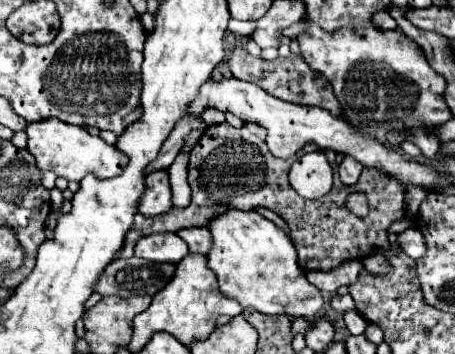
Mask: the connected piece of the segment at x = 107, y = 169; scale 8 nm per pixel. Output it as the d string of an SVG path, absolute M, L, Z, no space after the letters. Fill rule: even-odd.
M45 119L45 123L29 123L27 127L27 135L29 135L29 153L35 157L35 165L41 171L53 171L57 173L57 177L65 177L67 181L81 181L87 173L97 175L97 179L105 179L105 177L113 177L121 173L121 151L115 145L107 145L101 137L93 137L87 133L87 129L63 123L59 119Z

